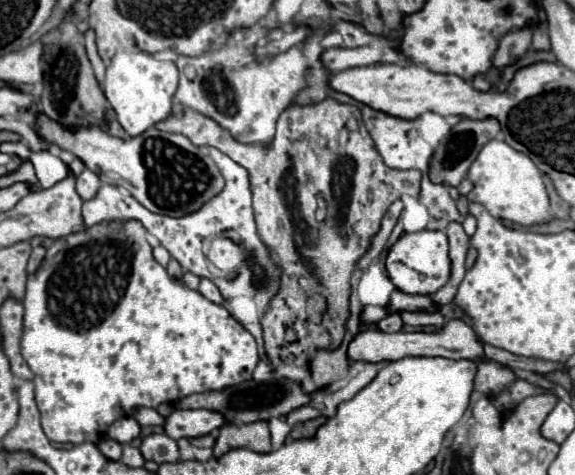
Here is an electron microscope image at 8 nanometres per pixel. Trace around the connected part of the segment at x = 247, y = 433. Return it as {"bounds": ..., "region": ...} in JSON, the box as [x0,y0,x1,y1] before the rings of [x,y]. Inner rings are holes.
{"bounds":[215,423,271,457],"region":[[[225,423],[215,441],[215,457],[227,453],[229,449],[245,447],[257,453],[271,451],[271,437],[267,423]]]}

